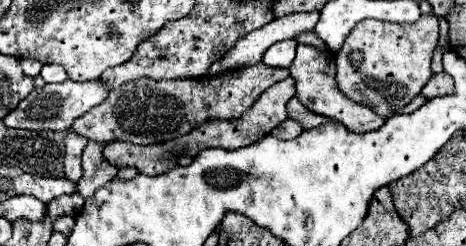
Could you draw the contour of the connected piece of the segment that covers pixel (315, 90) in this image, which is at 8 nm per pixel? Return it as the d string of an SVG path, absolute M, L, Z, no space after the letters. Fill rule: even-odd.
M298 45L296 49L296 59L290 65L290 77L296 81L296 97L298 101L318 113L318 115L326 115L332 117L340 123L344 123L350 131L354 133L366 133L366 131L374 131L378 127L382 127L382 123L386 121L384 117L376 115L372 109L368 109L366 105L360 105L356 101L352 101L350 97L346 97L338 87L336 87L336 59L332 51L326 49L316 49L316 47L308 47L308 45Z

